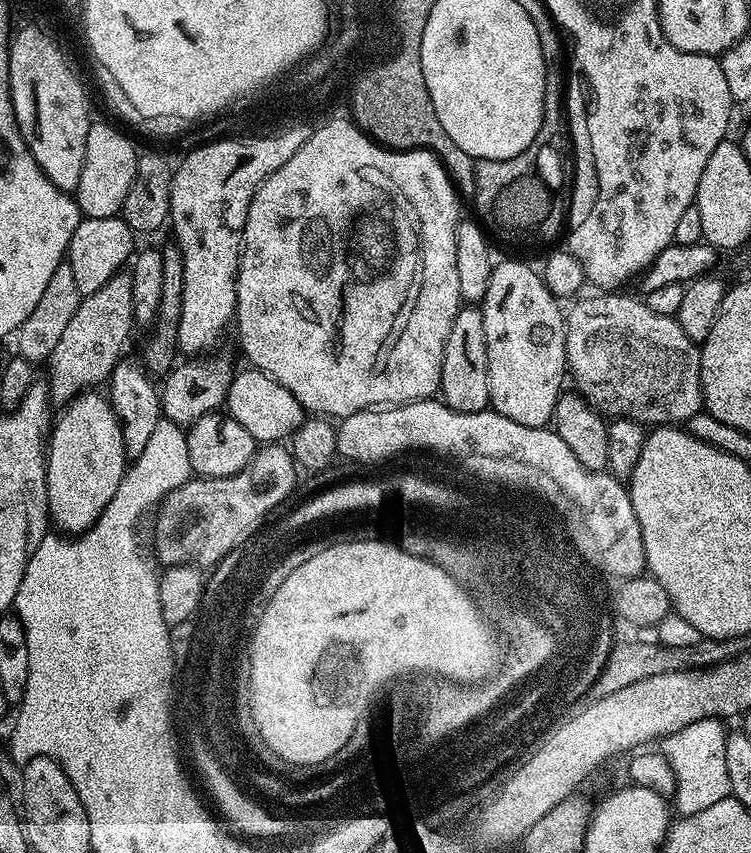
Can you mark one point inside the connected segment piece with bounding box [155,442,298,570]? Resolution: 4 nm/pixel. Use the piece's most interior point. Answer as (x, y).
(205, 519)

